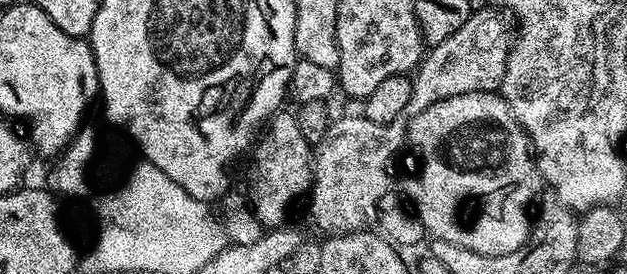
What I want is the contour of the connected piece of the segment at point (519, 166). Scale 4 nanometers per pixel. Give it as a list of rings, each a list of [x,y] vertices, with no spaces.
[[[497,92],[452,95],[452,99],[444,99],[432,107],[421,110],[415,117],[418,118],[411,123],[410,129],[408,125],[405,130],[404,141],[408,149],[410,145],[411,151],[414,152],[414,161],[418,164],[418,170],[407,179],[404,197],[412,206],[413,212],[418,220],[421,221],[423,227],[425,227],[427,234],[439,241],[456,243],[456,247],[468,247],[468,251],[476,251],[480,255],[508,255],[512,251],[516,251],[530,237],[532,228],[532,209],[530,213],[530,204],[533,203],[534,196],[536,196],[535,201],[539,196],[538,185],[540,186],[540,178],[526,132],[518,126],[518,121],[510,114],[506,101]]]

